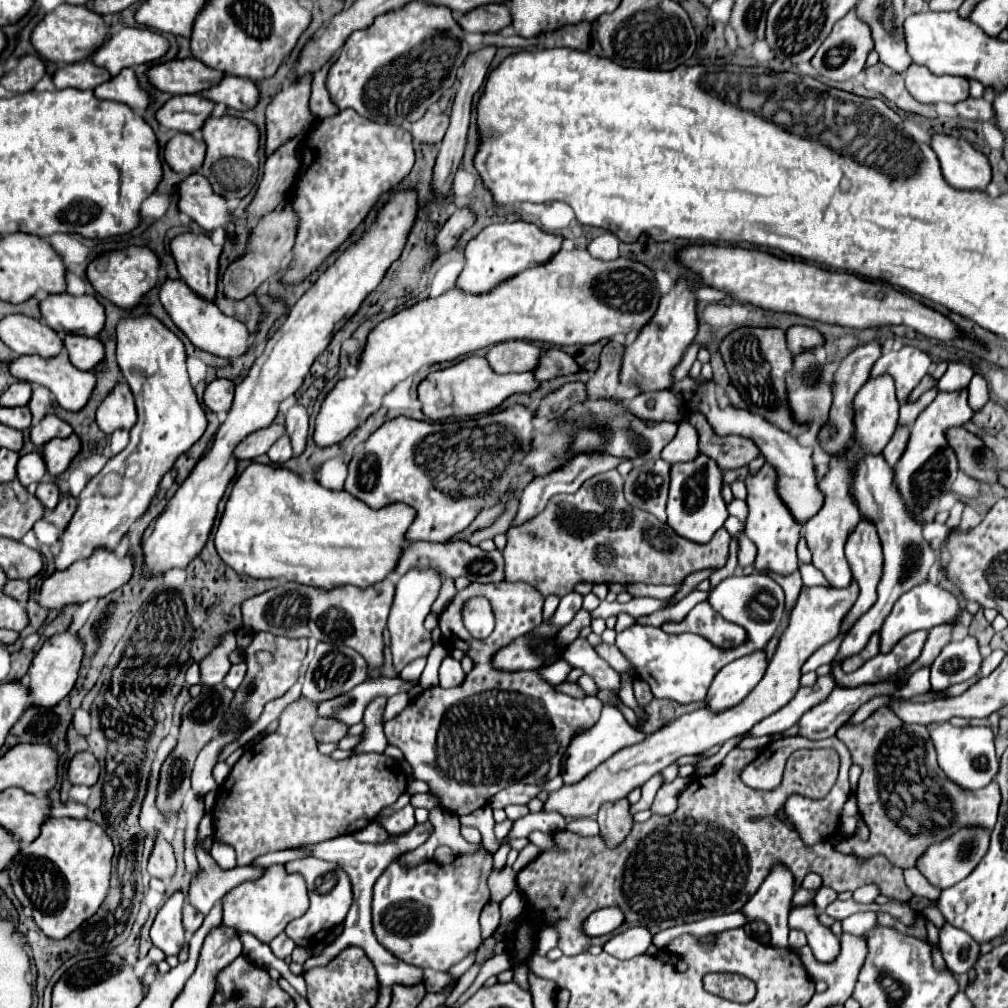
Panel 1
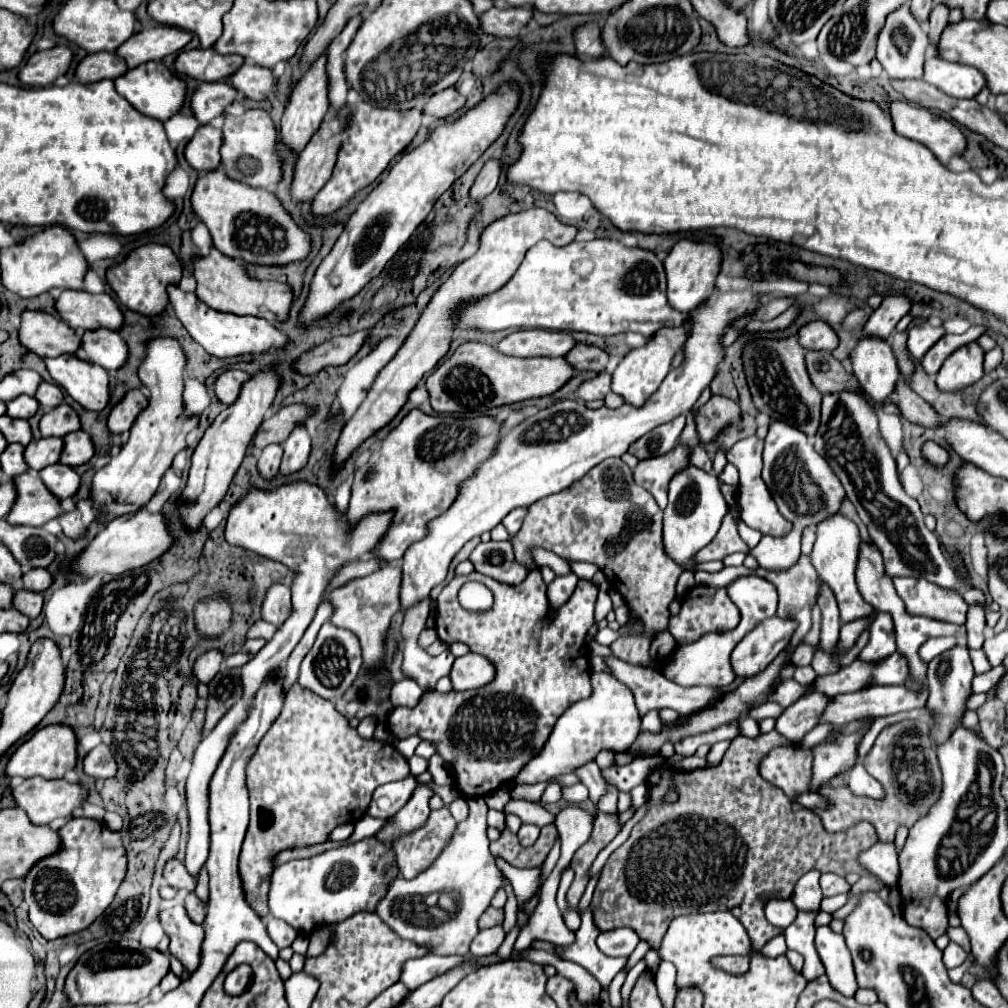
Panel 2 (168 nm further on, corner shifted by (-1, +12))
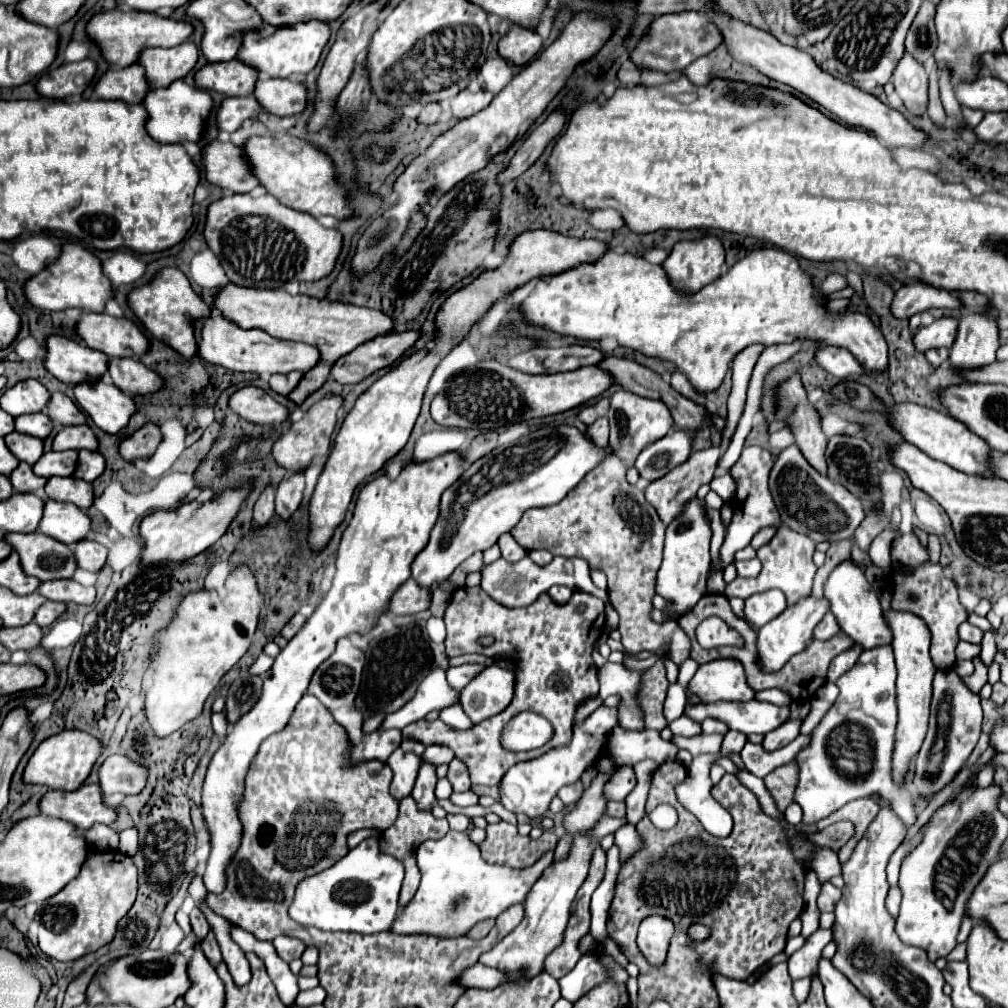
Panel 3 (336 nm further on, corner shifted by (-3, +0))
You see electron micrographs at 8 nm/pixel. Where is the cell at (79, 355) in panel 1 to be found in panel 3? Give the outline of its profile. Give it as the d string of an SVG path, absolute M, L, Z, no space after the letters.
M109 358L107 372L125 394L149 394L161 386L161 378L133 358Z

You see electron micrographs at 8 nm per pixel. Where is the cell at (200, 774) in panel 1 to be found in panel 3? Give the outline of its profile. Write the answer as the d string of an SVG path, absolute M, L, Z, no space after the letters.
M195 874L195 876L193 876L193 880L191 880L191 884L189 884L189 894L191 894L191 898L193 898L193 902L195 902L195 904L203 902L203 898L205 898L207 890L205 890L203 876L201 876L201 874Z

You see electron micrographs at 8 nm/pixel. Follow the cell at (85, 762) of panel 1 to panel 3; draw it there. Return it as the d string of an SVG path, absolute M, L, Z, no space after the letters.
M113 754L99 766L99 786L103 792L137 794L147 780L147 766L139 766L125 756Z

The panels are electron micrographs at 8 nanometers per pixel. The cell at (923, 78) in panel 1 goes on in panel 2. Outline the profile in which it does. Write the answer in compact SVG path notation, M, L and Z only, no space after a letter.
M929 56L925 62L923 80L937 86L945 94L951 94L953 98L975 98L987 86L985 76L973 66L949 62L935 56Z

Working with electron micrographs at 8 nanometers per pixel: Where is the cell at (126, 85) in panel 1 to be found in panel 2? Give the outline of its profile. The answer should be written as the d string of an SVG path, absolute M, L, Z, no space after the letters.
M147 62L135 70L127 70L123 78L115 80L115 88L119 90L121 96L125 96L131 102L135 110L159 122L167 122L171 116L175 116L183 108L187 94L187 82L179 78L175 72L171 72L167 66L163 66L161 62Z

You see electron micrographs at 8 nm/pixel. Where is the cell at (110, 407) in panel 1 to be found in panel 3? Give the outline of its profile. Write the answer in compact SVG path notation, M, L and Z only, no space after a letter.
M147 422L139 430L135 430L131 436L121 440L119 452L125 460L133 458L149 458L153 456L157 444L161 442L161 430L159 426L153 426L153 422Z

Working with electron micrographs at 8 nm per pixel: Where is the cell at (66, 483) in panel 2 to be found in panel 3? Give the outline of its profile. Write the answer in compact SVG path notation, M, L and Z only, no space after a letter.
M53 476L45 484L45 494L57 502L71 502L81 510L87 510L93 504L93 488L89 482L77 478Z

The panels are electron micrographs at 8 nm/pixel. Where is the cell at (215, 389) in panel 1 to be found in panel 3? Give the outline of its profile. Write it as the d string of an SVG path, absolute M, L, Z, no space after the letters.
M243 386L229 398L229 408L253 424L279 424L289 410L257 386Z

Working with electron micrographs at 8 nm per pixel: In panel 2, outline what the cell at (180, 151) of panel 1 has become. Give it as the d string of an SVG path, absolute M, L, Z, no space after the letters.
M224 116L213 119L207 126L199 126L195 136L185 148L185 158L189 166L197 172L211 172L219 166L219 148L223 144L221 130Z

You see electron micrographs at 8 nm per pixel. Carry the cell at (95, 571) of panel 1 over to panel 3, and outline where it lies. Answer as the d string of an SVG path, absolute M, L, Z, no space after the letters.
M243 486L239 490L227 490L213 500L187 502L187 504L181 504L177 510L157 510L147 514L139 524L139 536L145 540L145 546L141 552L141 566L151 566L163 560L183 562L207 550L227 530L227 526L239 512L241 502L247 498L247 494L249 494L249 488Z

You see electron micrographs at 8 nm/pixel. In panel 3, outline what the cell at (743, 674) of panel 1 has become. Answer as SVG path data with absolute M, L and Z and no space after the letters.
M803 598L799 600L795 606L789 606L785 612L781 612L781 616L777 616L775 620L771 620L769 624L765 624L759 634L757 634L757 664L763 672L777 672L785 666L785 662L803 652L811 640L813 628L819 624L819 620L825 616L825 612L829 610L829 602L825 598L815 600L815 598Z

